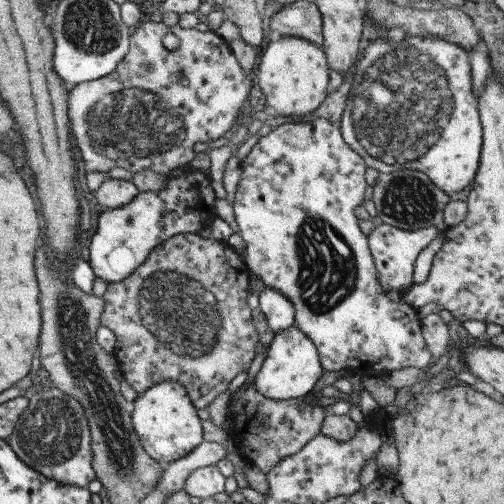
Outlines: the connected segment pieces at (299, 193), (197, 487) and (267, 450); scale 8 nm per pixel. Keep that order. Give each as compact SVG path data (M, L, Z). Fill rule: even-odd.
M317 118L312 122L303 122L301 120L297 120L296 122L291 122L282 126L279 126L277 129L273 130L269 135L260 138L255 147L251 150L251 153L246 157L244 163L244 176L237 194L237 202L234 206L236 212L237 222L239 224L239 230L242 234L245 242L247 253L245 256L246 262L249 264L251 268L251 272L256 277L262 279L268 287L272 287L278 290L281 290L292 302L296 305L297 308L297 325L306 332L306 336L310 337L310 340L313 340L313 343L317 345L318 352L321 355L321 363L325 365L325 369L327 371L352 371L353 369L357 369L357 372L362 375L381 375L385 376L387 373L393 370L398 370L404 367L416 367L419 369L424 368L424 366L428 366L432 362L432 354L428 351L428 347L426 347L426 342L424 341L424 337L422 337L422 329L421 329L421 321L418 318L418 310L415 309L412 305L404 302L395 302L390 299L388 293L382 288L382 285L379 283L377 277L377 270L375 267L375 262L373 256L371 255L371 250L369 247L369 237L362 232L360 229L360 224L358 223L358 218L354 213L354 208L356 206L360 206L364 201L364 194L366 194L366 179L365 179L365 170L367 169L365 165L365 159L357 152L354 152L353 148L350 148L349 143L344 139L344 134L341 132L341 127L337 124L334 124L333 121L329 121L325 118Z
M208 465L198 469L188 480L186 490L200 500L211 499L220 492L227 492L229 477L218 466Z
M256 378L244 390L236 390L234 394L235 407L232 410L234 426L229 433L232 434L236 442L240 442L243 456L249 462L258 466L266 475L269 475L285 458L304 450L306 444L315 436L320 435L320 424L324 424L322 420L325 420L325 418L324 408L320 406L322 398L316 396L316 394L285 401L271 399L257 389Z

